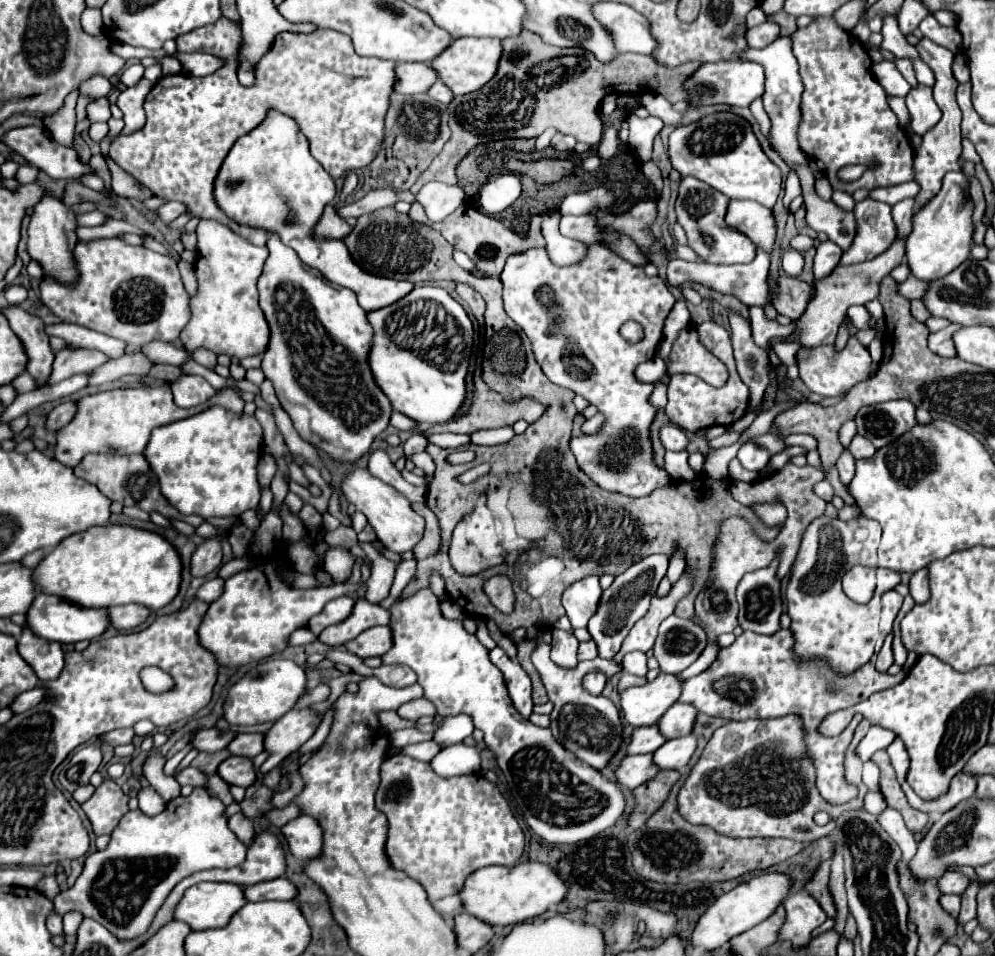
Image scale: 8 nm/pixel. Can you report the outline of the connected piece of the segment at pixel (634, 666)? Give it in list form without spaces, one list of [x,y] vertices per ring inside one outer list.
[[[627,653],[623,657],[623,667],[627,673],[645,675],[647,673],[647,657],[643,653]]]

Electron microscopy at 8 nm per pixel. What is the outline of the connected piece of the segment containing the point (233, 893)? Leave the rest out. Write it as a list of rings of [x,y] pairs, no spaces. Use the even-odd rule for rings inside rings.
[[[199,883],[187,889],[175,919],[187,923],[193,931],[207,931],[227,925],[231,915],[245,905],[243,887],[233,883]]]

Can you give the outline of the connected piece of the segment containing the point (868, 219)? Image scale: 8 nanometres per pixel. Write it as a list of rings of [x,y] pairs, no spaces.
[[[865,199],[857,203],[857,235],[839,261],[839,265],[863,263],[883,253],[895,241],[895,223],[891,205]]]

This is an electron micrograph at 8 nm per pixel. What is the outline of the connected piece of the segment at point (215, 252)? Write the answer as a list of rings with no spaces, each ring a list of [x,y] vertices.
[[[199,221],[197,225],[197,261],[195,261],[195,277],[197,277],[197,293],[191,297],[191,321],[185,325],[183,333],[179,335],[187,353],[203,347],[213,351],[215,355],[229,355],[235,359],[245,359],[253,355],[263,355],[267,351],[267,341],[271,337],[267,319],[259,307],[257,295],[257,277],[269,257],[267,247],[255,247],[235,235],[231,229],[223,227],[217,221]]]

